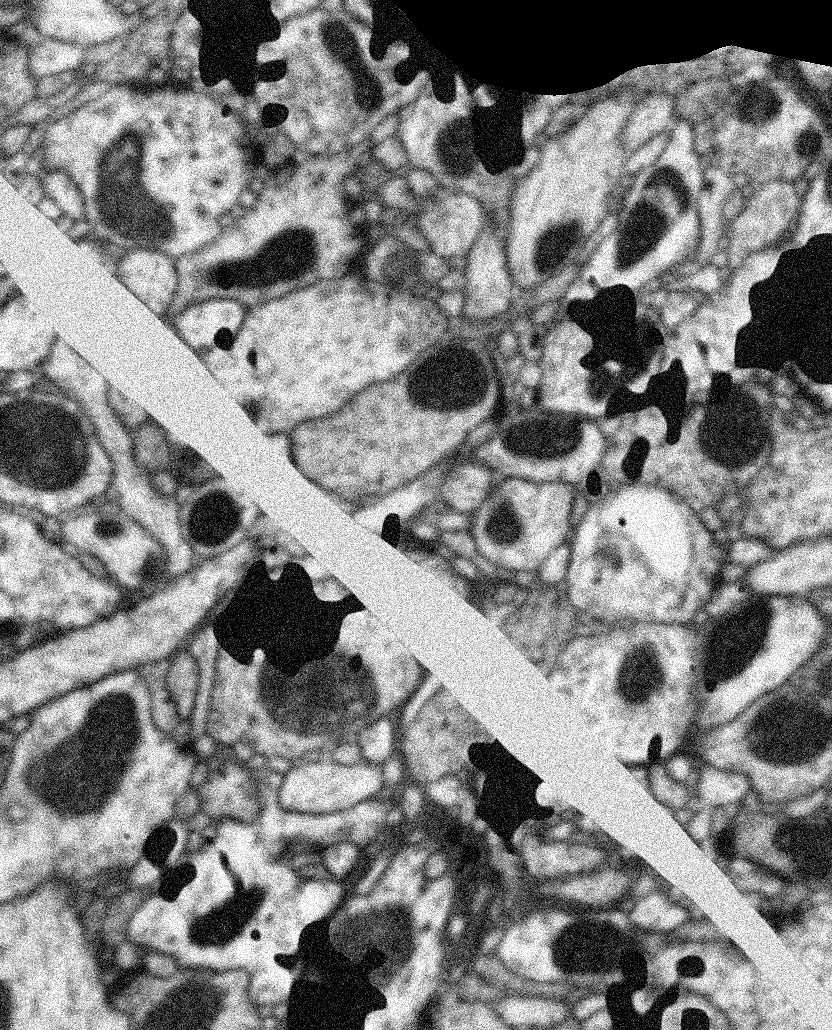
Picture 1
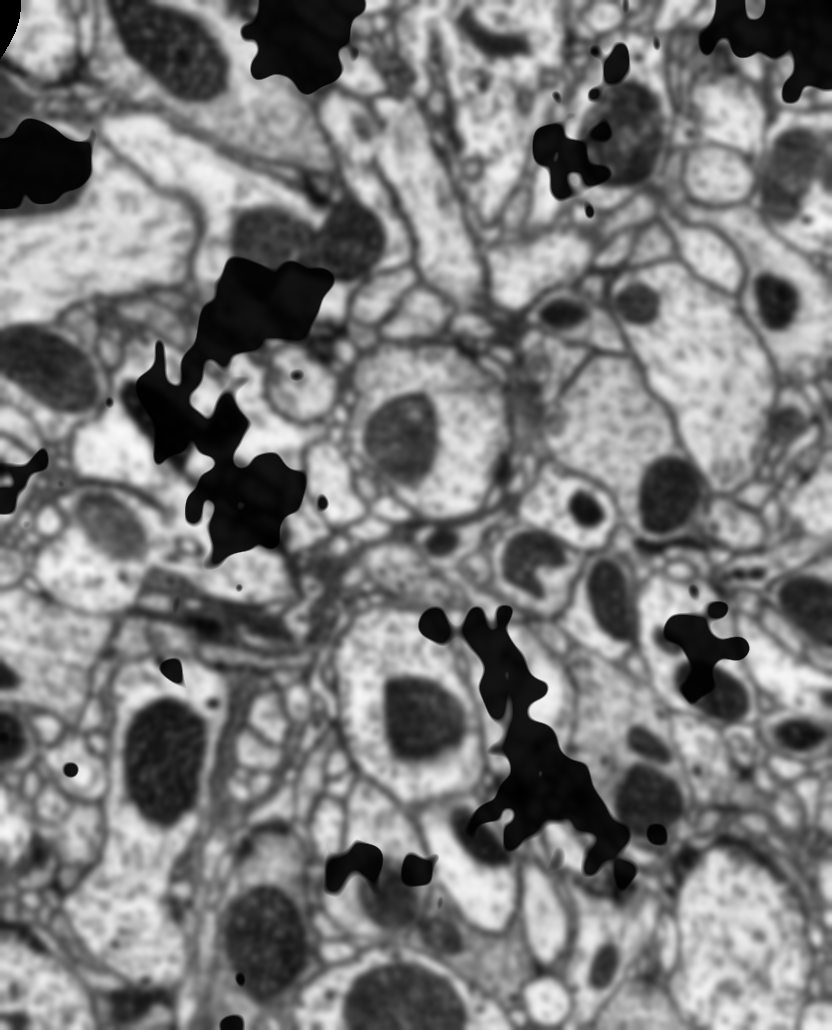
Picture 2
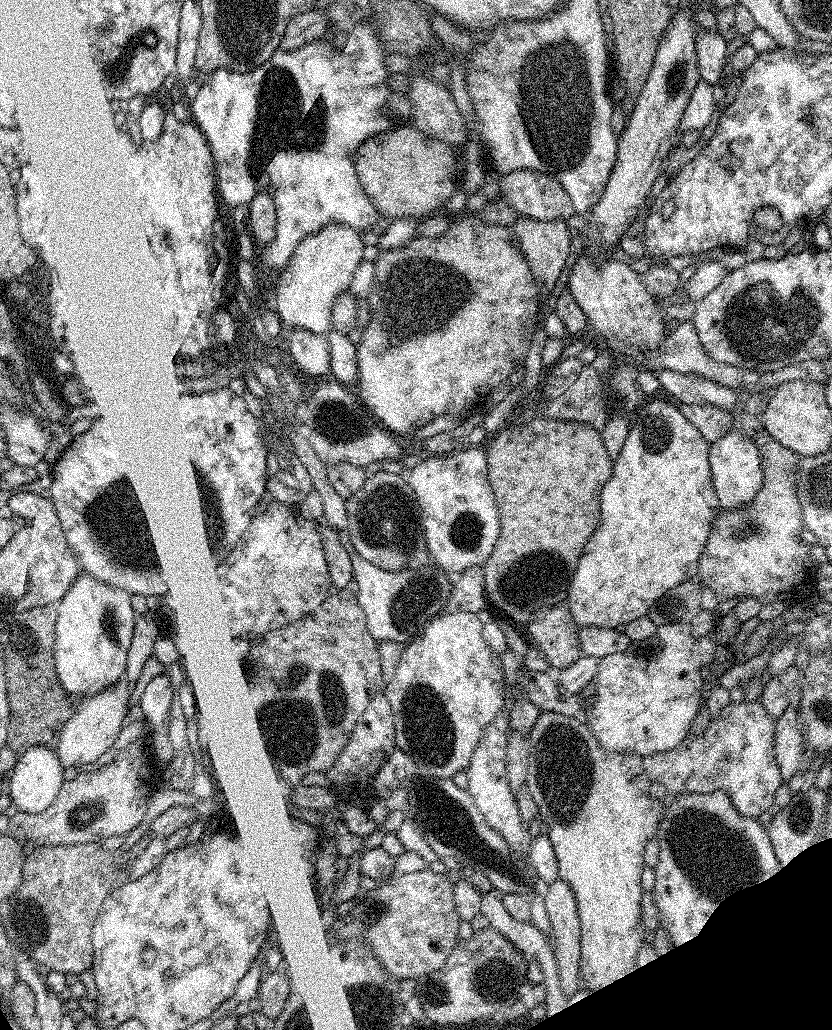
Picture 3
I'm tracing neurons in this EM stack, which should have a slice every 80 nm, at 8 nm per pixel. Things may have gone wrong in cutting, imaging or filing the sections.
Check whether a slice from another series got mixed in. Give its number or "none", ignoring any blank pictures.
none

